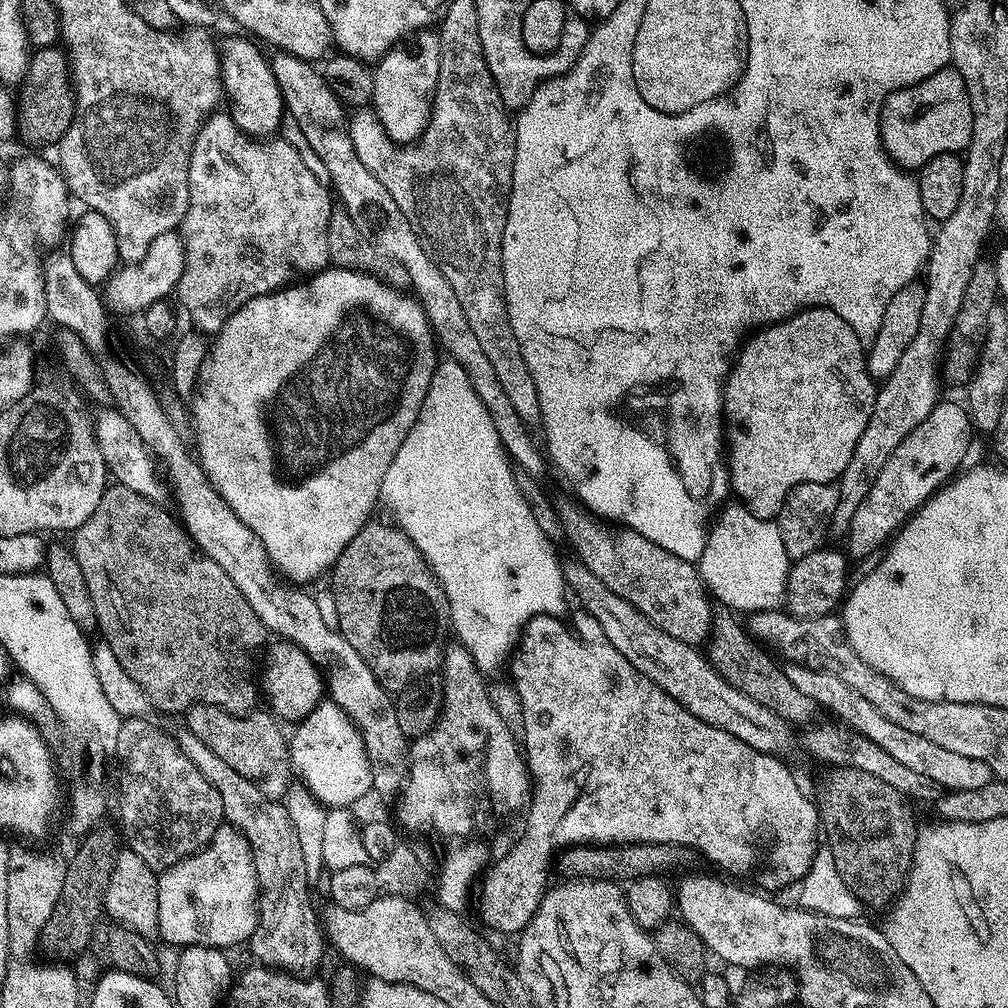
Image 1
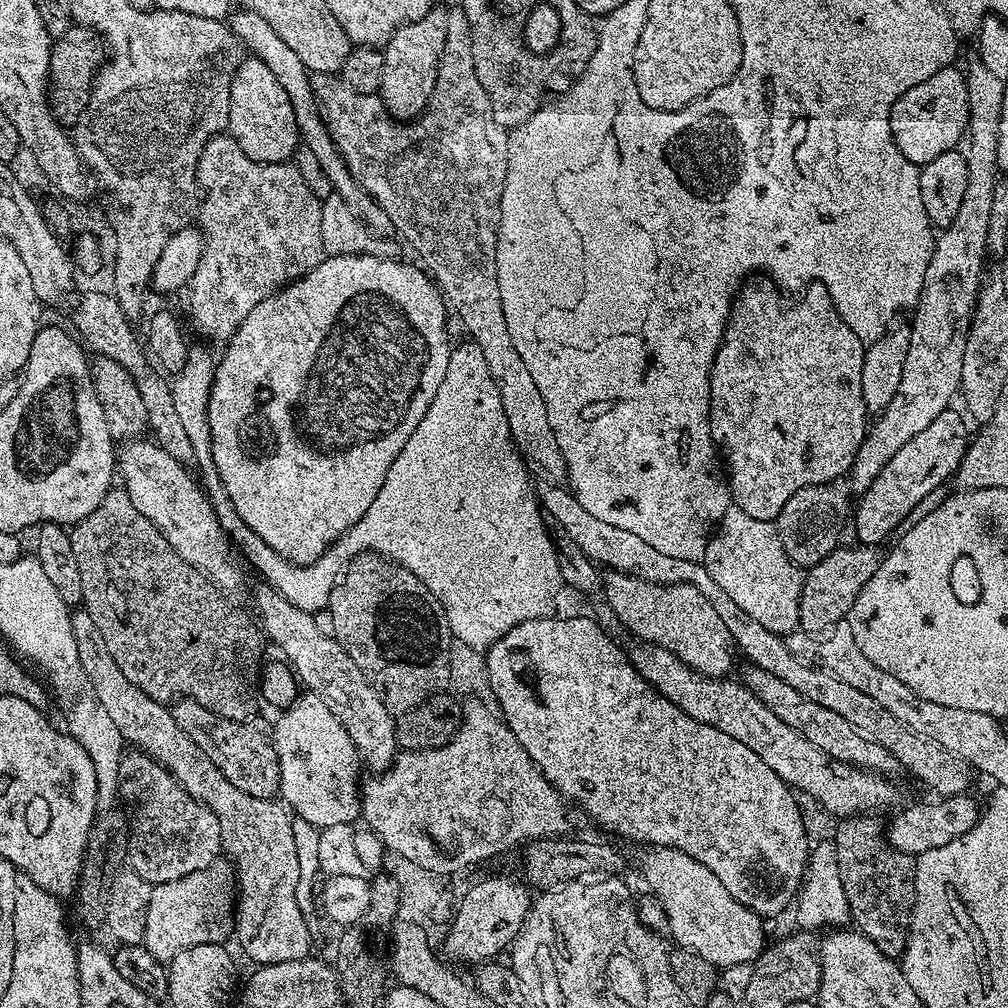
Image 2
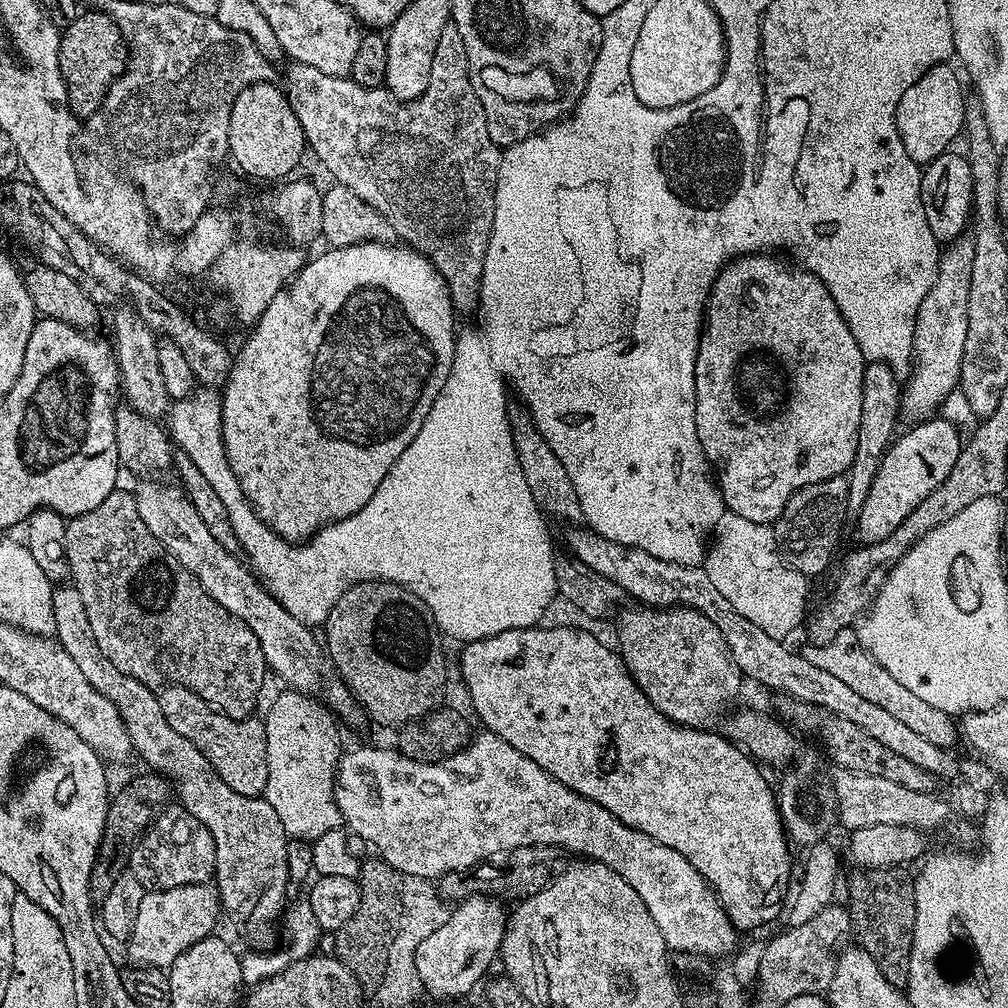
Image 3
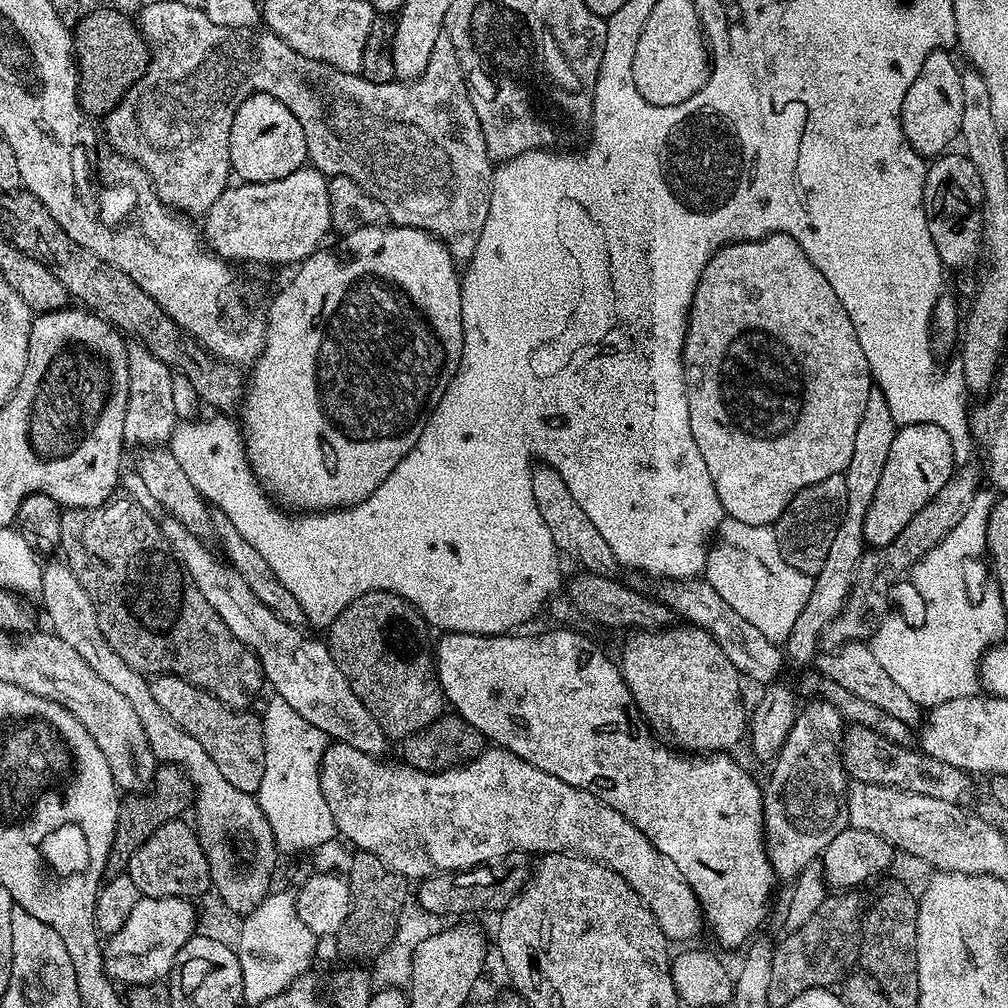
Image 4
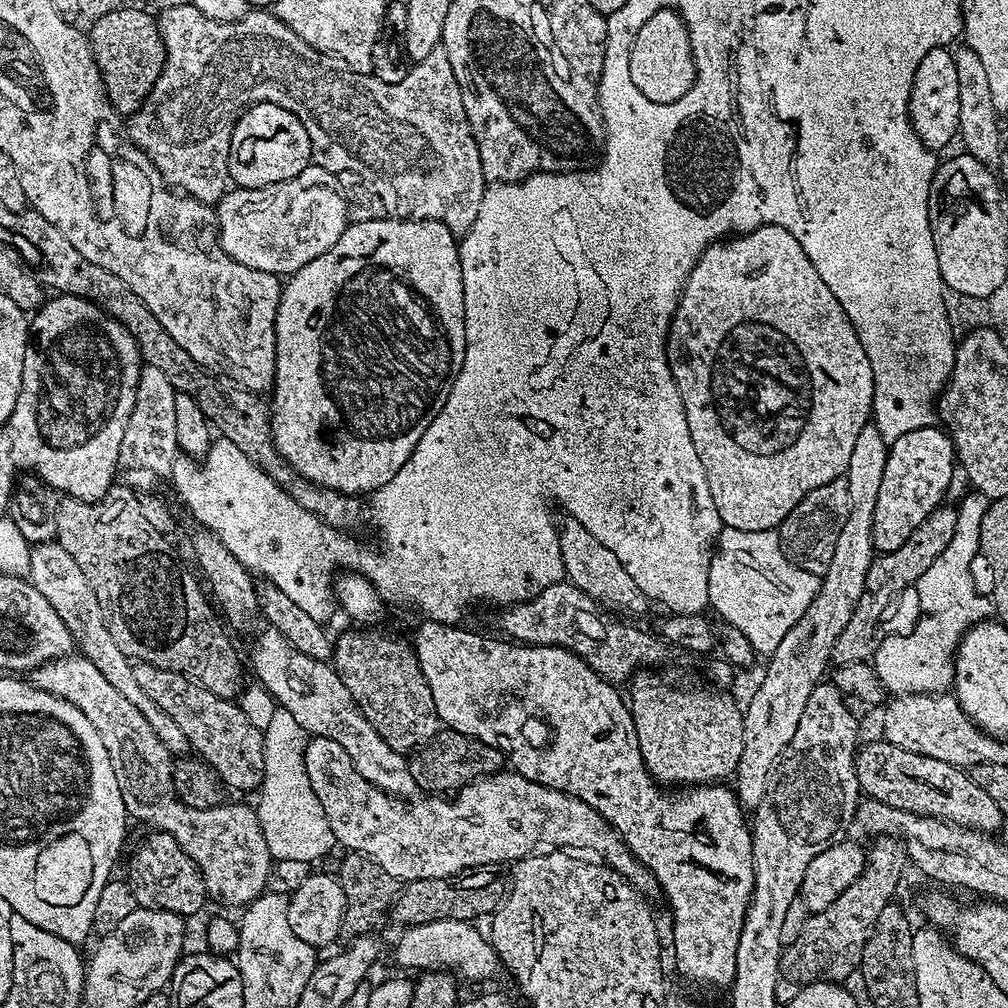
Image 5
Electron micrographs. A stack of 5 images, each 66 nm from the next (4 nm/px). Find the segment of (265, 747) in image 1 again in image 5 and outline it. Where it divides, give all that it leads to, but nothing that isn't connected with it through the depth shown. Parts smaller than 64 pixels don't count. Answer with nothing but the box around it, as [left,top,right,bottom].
[132,662,264,793]

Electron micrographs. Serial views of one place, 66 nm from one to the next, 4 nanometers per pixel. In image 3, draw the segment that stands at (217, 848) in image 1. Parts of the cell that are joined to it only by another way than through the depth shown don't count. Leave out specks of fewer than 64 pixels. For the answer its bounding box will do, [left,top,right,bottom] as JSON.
[126,883,222,970]

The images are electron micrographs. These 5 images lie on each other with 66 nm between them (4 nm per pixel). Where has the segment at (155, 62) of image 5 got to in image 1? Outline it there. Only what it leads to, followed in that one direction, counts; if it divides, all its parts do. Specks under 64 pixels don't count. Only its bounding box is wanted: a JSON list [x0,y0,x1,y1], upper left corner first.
[18,47,76,145]

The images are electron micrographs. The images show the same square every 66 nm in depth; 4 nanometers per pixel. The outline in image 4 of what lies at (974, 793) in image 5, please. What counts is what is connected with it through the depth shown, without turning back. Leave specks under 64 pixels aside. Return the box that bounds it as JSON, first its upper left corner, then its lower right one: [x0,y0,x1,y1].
[844,726,969,804]

